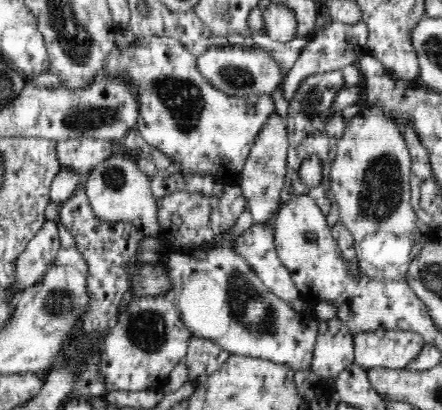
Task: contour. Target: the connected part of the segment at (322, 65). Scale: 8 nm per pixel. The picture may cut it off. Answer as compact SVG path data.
M360 19L355 25L348 25L340 21L332 21L324 30L314 32L314 37L304 47L303 52L294 64L292 70L287 74L283 84L283 96L287 104L294 96L301 80L307 76L341 70L348 65L358 65L359 59L368 53L366 42L368 42L368 27L366 21Z

